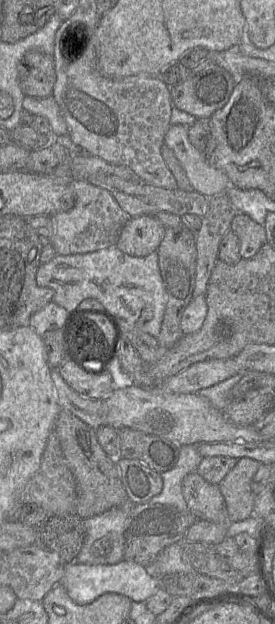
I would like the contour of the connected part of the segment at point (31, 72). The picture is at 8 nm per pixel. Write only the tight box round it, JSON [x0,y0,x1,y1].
[19,50,56,98]

